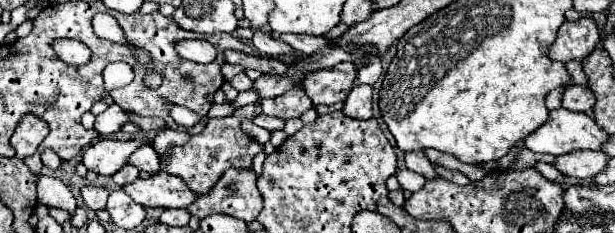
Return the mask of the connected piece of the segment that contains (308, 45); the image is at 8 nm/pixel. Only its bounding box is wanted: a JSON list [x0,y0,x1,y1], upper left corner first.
[268,31,330,55]

